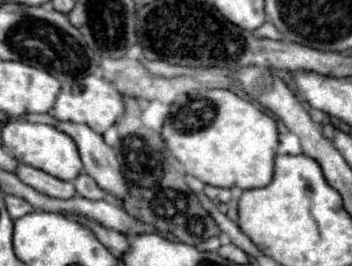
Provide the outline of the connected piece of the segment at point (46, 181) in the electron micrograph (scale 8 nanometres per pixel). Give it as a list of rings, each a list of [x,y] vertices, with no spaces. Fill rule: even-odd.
[[[20,164],[18,170],[16,170],[16,176],[32,186],[34,190],[46,194],[46,196],[54,196],[54,198],[74,198],[77,195],[74,190],[74,180],[66,181],[60,180],[60,178],[54,178],[38,168],[32,168],[32,166],[26,166],[26,164]]]

